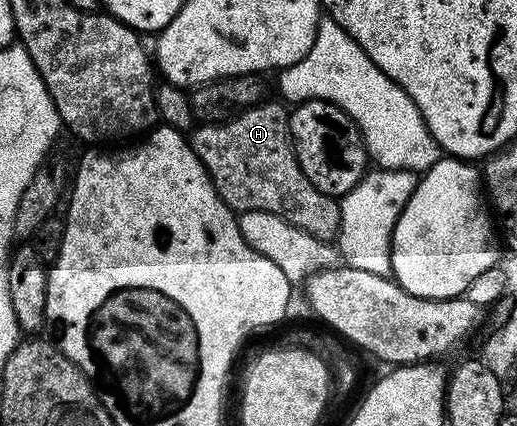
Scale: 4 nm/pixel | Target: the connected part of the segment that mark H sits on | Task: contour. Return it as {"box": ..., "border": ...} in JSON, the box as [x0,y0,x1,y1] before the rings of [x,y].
{"box":[191,100,341,243],"border":[[[262,100],[256,106],[248,106],[240,114],[235,114],[220,124],[198,125],[191,134],[192,150],[209,173],[215,192],[219,192],[219,196],[228,204],[230,210],[271,212],[287,224],[307,232],[312,238],[332,243],[337,236],[337,225],[341,222],[338,199],[329,198],[319,192],[319,188],[315,188],[315,184],[311,184],[311,180],[303,176],[303,168],[299,168],[297,153],[293,150],[293,138],[289,134],[290,111],[280,101],[269,101]]]}

